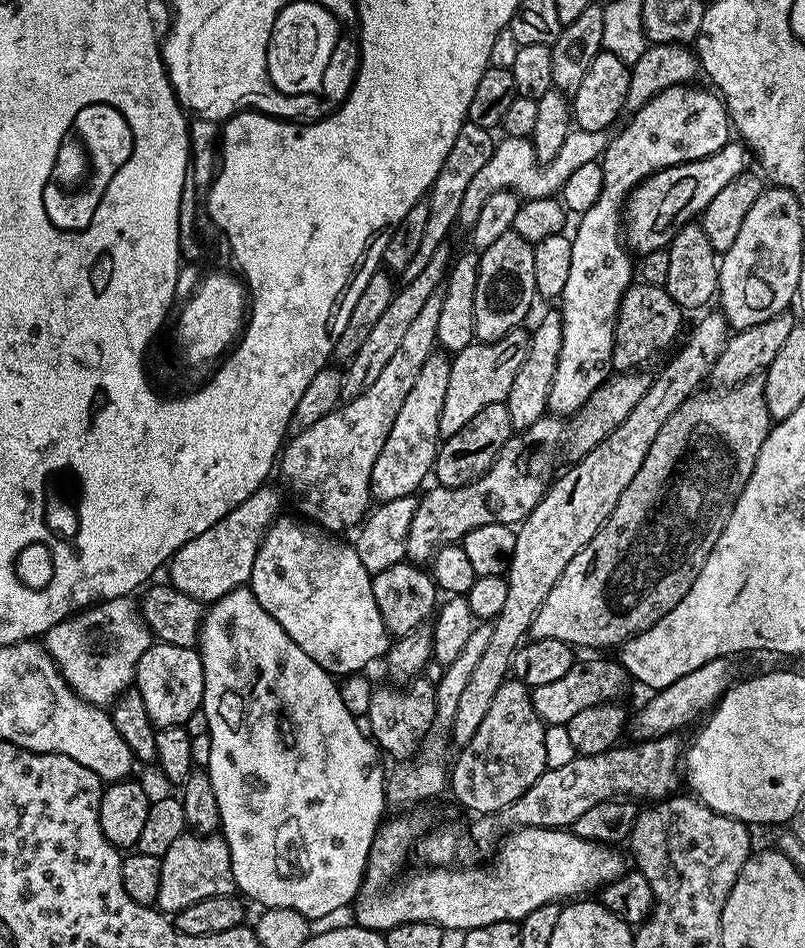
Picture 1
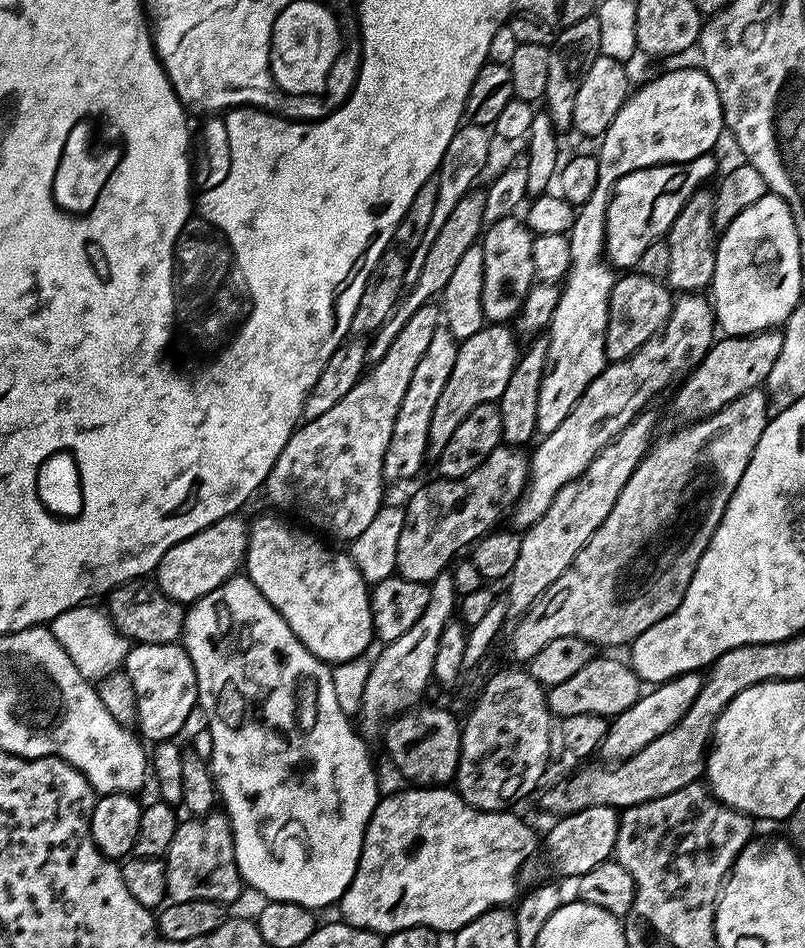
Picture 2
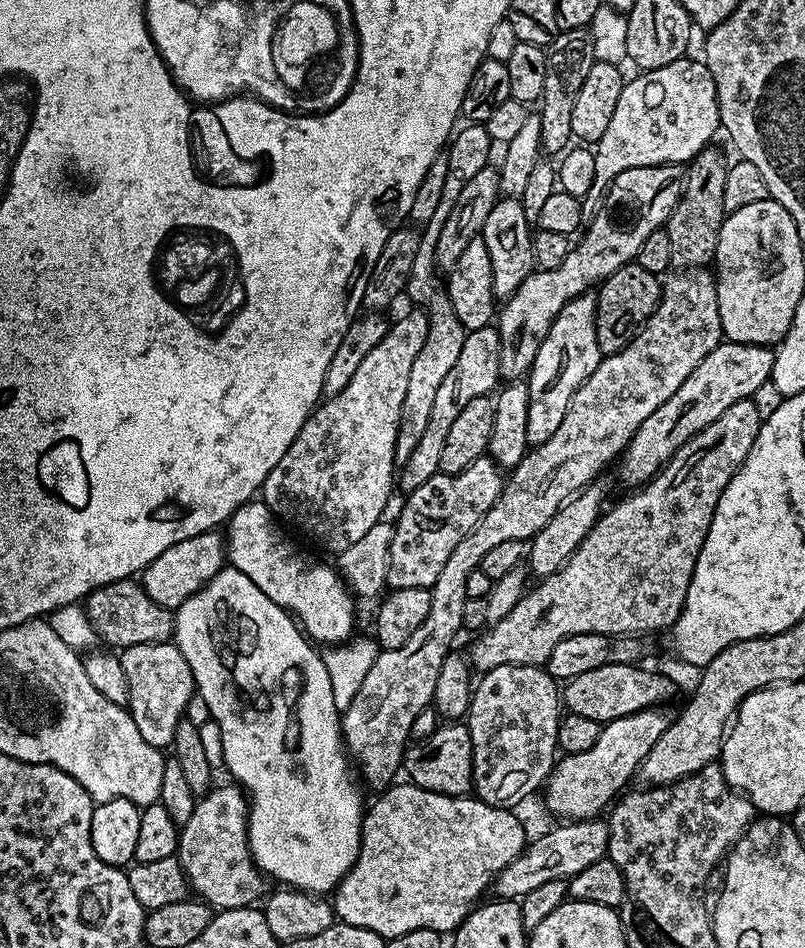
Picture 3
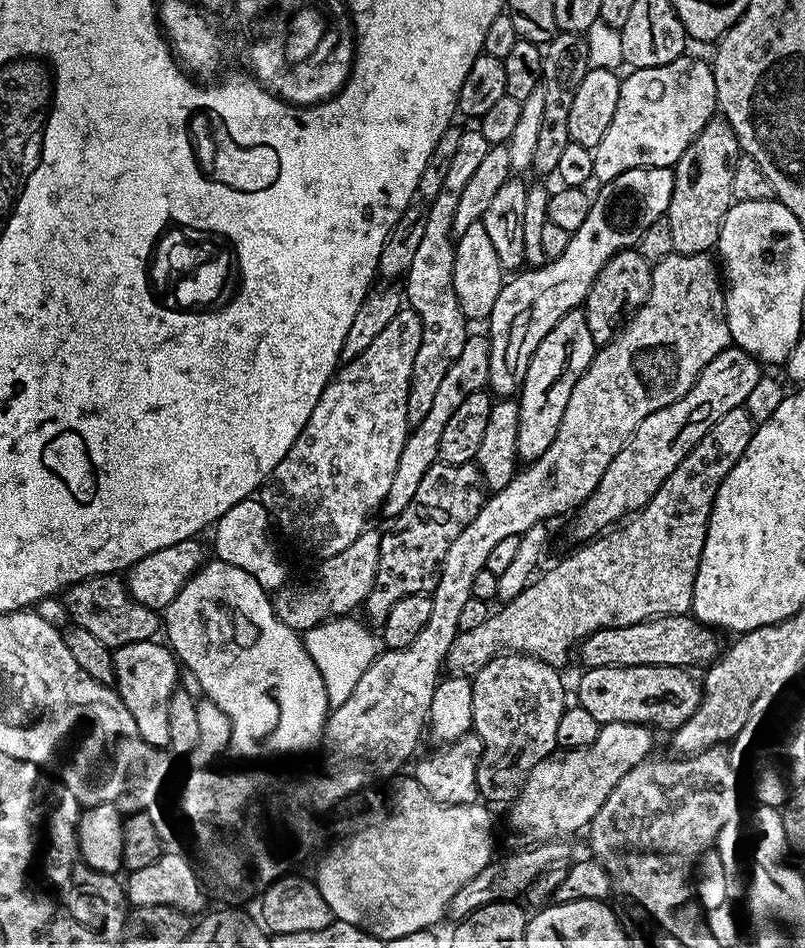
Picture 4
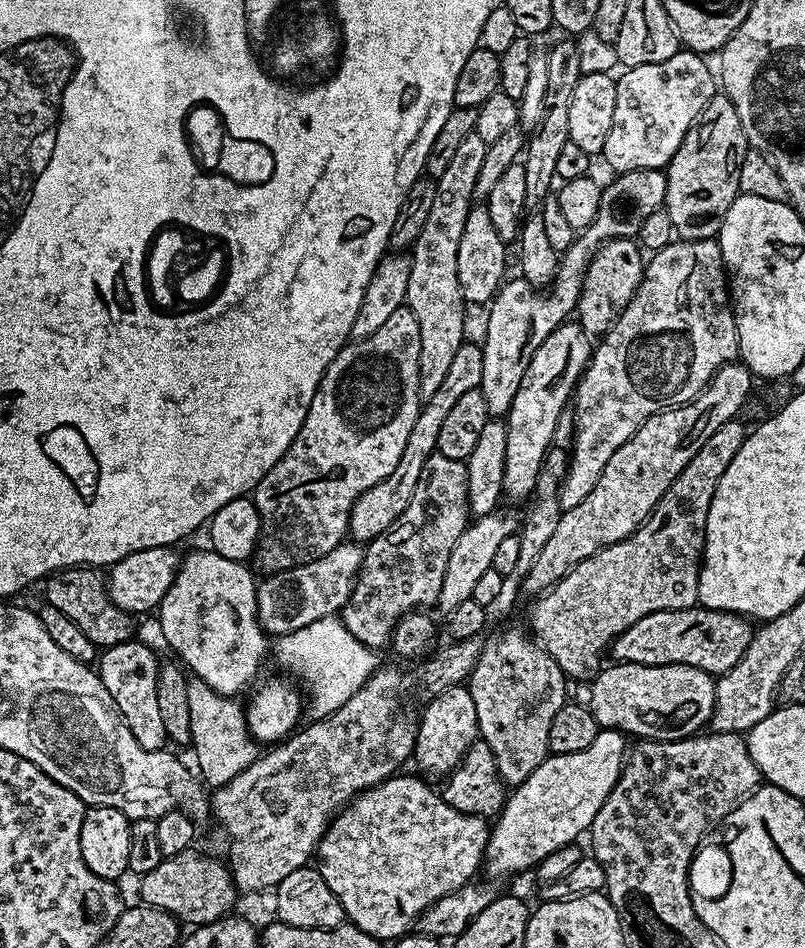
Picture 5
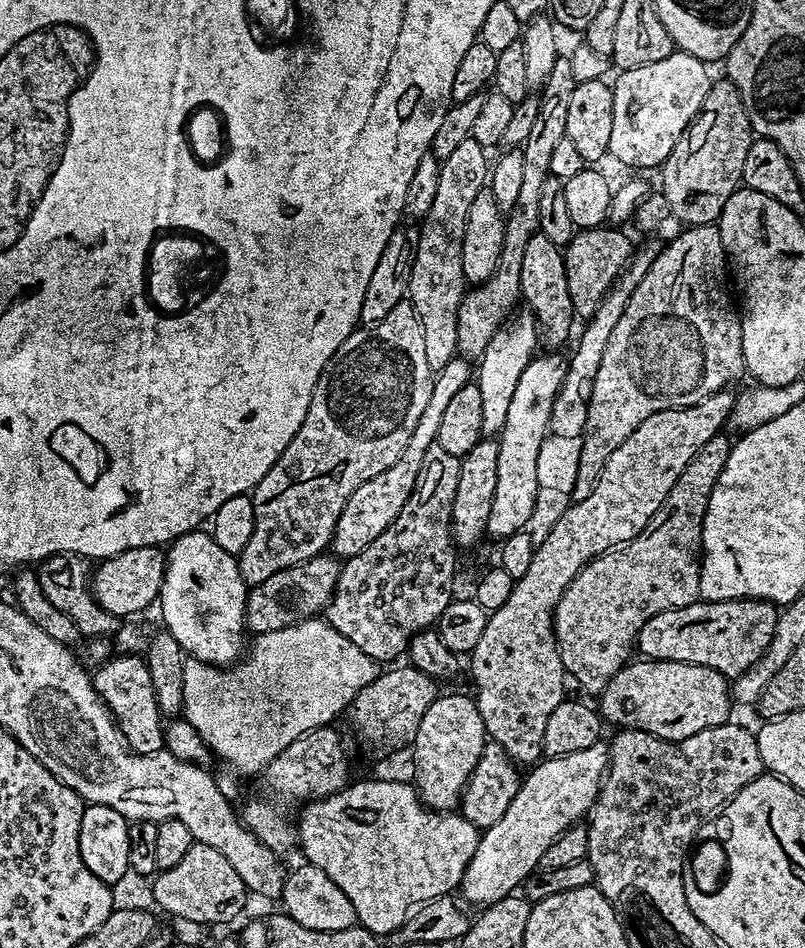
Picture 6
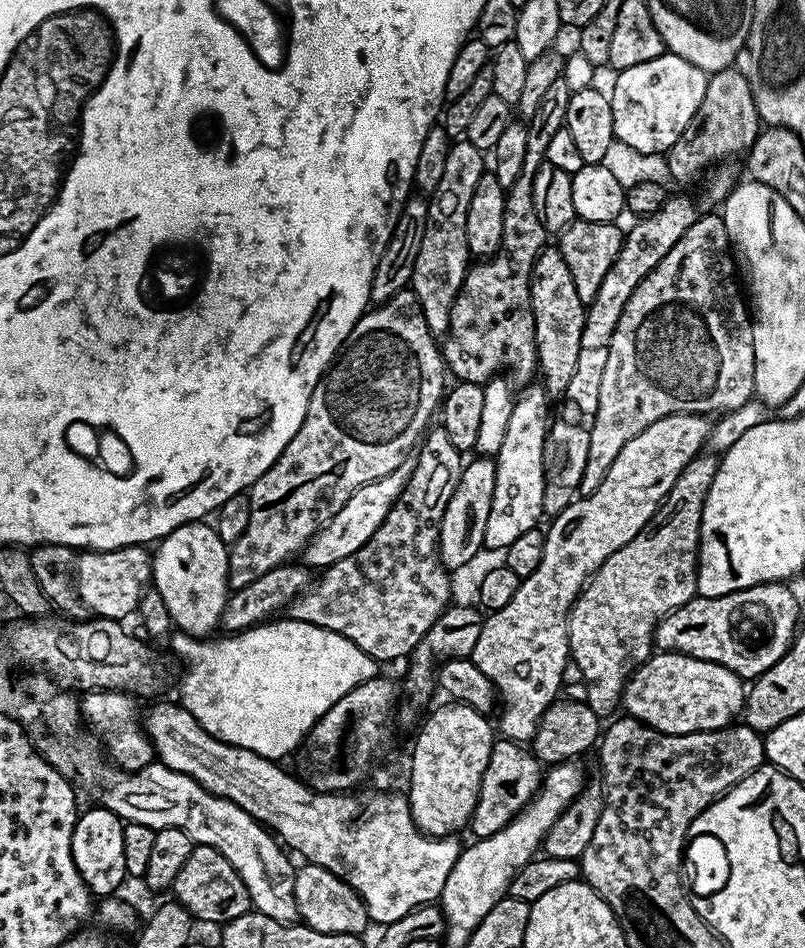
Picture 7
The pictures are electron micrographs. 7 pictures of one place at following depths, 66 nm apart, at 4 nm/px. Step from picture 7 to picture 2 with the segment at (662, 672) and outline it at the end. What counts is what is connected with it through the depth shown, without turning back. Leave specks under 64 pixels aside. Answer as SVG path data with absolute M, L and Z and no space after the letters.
M597 655L578 674L566 678L566 682L558 682L558 686L547 689L547 704L553 717L577 716L590 714L615 718L622 714L622 710L630 710L634 702L638 702L642 695L642 681L627 663L611 660L608 656Z

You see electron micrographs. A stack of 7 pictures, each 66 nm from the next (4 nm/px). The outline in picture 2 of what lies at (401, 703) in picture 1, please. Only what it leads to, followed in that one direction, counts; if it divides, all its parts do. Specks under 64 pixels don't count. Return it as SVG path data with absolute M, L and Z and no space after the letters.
M417 706L387 721L383 729L384 748L392 759L392 764L402 775L416 786L448 786L456 779L459 768L461 721L456 721L444 708L424 708Z

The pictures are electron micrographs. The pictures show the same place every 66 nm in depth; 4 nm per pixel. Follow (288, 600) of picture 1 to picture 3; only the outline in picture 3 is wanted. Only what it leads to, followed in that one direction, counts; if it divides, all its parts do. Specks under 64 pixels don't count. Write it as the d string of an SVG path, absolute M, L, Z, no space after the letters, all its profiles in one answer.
M253 498L241 506L229 520L226 521L226 560L231 567L242 570L270 602L282 606L298 621L303 633L309 641L317 645L335 646L344 643L353 635L352 627L356 624L356 604L353 593L344 582L335 567L328 564L312 564L308 556L303 556L290 541L284 540L284 532L279 528L277 517L265 506L263 499Z

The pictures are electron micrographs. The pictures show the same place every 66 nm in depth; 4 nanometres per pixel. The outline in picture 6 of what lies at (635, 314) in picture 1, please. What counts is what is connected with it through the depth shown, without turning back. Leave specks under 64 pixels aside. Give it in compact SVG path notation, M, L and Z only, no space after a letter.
M601 226L577 231L572 240L563 249L566 262L566 278L570 286L572 311L581 321L587 322L596 313L604 296L613 284L620 279L633 259L632 240L616 228Z

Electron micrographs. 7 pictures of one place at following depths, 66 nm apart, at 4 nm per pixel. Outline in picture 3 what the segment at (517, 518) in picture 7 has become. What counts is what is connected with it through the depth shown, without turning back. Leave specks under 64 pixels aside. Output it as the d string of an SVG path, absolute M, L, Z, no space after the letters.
M592 294L576 296L554 318L546 338L540 341L538 354L532 363L532 369L527 374L526 383L530 390L530 422L526 422L526 438L529 445L535 446L546 442L558 426L562 426L562 418L566 418L566 410L572 401L572 395L579 390L590 374L600 365L602 357L598 346L598 334L596 333L596 297Z

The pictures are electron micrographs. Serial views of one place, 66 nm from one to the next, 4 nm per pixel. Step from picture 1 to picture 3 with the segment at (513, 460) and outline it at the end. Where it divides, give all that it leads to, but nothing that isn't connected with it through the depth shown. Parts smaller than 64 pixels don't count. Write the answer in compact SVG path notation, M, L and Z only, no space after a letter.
M480 456L466 470L458 474L439 471L431 476L418 490L407 493L404 509L394 520L390 558L388 559L389 589L427 588L431 590L446 566L446 558L454 554L454 546L462 542L475 530L478 522L498 502L506 483L505 473L492 457Z

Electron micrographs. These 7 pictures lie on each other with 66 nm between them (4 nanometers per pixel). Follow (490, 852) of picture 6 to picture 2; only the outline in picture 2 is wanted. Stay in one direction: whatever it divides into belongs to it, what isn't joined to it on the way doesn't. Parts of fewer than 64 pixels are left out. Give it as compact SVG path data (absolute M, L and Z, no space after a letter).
M687 672L667 680L664 684L655 685L651 690L645 691L630 710L622 710L608 725L608 733L602 742L599 755L608 762L619 762L638 754L642 746L654 742L658 734L666 734L694 706L694 700L702 690L705 677L700 672Z

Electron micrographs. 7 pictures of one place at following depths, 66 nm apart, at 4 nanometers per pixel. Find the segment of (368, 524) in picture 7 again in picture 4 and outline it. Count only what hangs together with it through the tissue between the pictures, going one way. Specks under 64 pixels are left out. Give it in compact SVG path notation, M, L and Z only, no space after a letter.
M469 335L466 346L462 346L462 354L454 358L454 366L450 366L446 378L442 378L426 418L422 418L422 422L418 422L409 431L406 442L402 446L402 454L398 458L398 470L394 470L394 482L382 505L382 512L385 512L388 518L400 516L402 510L410 506L410 498L414 498L422 478L426 478L426 470L430 470L430 466L437 463L440 455L438 442L442 442L442 430L446 430L446 422L450 422L450 414L454 414L454 410L458 410L459 404L465 398L470 398L470 394L481 391L487 385L489 370L490 342L487 335Z

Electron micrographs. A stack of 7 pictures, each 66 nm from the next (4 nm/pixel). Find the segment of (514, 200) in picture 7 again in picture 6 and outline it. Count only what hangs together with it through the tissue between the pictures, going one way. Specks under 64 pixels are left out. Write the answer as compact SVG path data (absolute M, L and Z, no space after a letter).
M564 54L556 57L543 88L538 92L540 98L538 118L534 118L530 138L522 145L526 158L522 191L518 194L518 202L514 202L514 206L506 214L500 265L497 266L495 274L489 280L469 287L460 303L456 351L469 362L483 357L484 351L490 340L494 338L496 331L504 327L509 317L517 311L516 303L519 305L522 300L520 295L522 254L525 253L526 244L530 242L530 238L534 238L534 234L540 231L542 186L548 181L550 175L550 156L554 154L558 142L562 142L562 138L566 136L566 114L570 107L570 97L573 96L577 86L574 69L570 66L568 59L569 57Z

